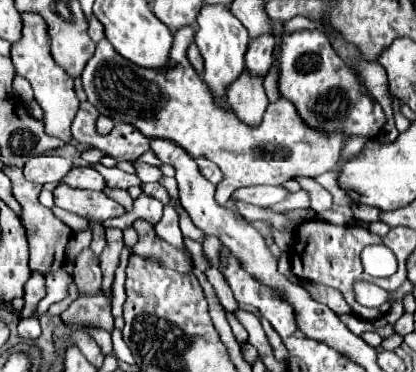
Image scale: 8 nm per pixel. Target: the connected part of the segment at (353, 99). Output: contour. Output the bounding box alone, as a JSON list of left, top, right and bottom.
[279,32,385,138]

